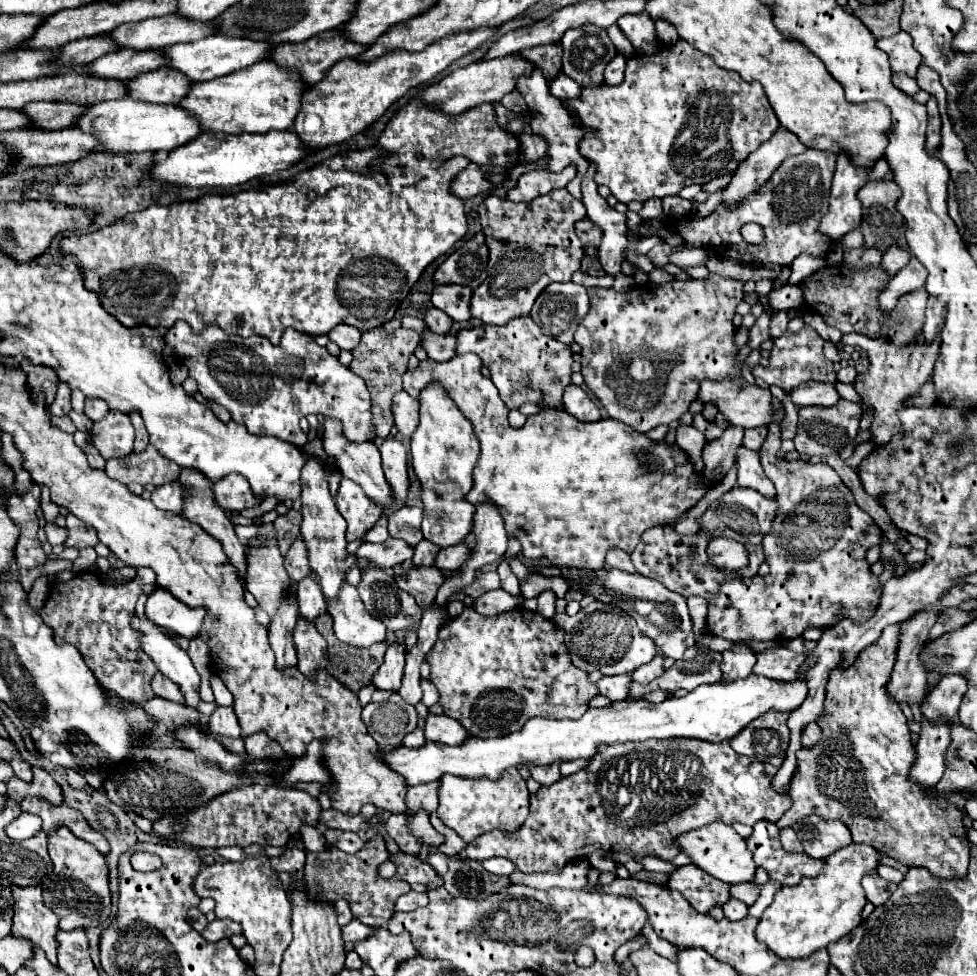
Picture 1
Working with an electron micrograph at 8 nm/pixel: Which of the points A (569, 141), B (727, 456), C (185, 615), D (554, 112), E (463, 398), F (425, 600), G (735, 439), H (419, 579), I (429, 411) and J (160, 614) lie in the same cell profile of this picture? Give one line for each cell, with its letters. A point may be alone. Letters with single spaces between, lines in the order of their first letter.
A D
B G
C J
E
F H
I

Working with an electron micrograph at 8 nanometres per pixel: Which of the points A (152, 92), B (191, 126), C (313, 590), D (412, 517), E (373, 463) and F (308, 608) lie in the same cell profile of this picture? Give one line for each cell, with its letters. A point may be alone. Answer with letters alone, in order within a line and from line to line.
A
B
C F
D
E

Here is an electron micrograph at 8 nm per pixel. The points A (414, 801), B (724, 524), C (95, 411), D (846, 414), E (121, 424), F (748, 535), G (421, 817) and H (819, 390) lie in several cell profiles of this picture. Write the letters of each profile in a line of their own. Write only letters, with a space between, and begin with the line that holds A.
A
B F
C
D
E
G
H

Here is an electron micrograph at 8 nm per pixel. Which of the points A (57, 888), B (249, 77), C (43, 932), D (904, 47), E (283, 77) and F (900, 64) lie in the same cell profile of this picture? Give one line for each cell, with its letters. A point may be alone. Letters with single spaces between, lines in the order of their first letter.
A
B E
C
D F

